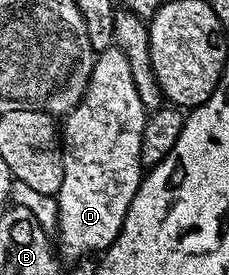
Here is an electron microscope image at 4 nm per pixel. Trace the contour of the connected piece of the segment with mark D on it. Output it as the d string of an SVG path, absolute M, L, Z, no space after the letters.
M115 46L107 48L105 52L99 53L96 57L96 61L92 67L92 73L90 74L90 82L86 86L84 97L81 98L79 106L73 108L72 111L68 113L62 124L64 169L62 170L61 190L55 195L55 200L57 204L57 222L59 224L58 237L60 236L60 244L64 247L66 255L84 256L87 252L102 254L116 241L118 234L122 230L122 222L126 218L126 210L130 210L130 202L134 198L134 194L138 190L142 179L142 165L139 150L142 147L142 134L145 119L146 110L142 106L142 98L138 98L138 90L134 86L134 74L130 74L130 62L126 62L126 56L122 54L122 50L118 50Z

